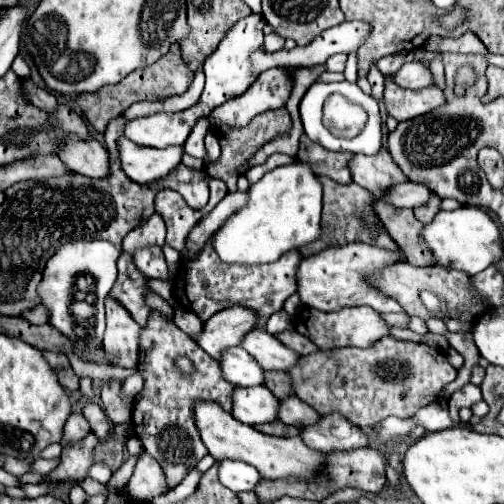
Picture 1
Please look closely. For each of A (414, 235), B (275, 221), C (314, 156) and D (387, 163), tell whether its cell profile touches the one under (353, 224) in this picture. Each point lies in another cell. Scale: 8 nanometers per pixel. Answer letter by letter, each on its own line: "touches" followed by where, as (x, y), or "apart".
A: touches (383, 225)
B: touches (321, 216)
C: touches (335, 180)
D: touches (365, 188)

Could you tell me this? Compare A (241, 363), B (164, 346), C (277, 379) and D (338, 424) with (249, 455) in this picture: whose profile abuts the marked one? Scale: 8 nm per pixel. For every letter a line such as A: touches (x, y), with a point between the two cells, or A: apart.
A: apart
B: touches (196, 423)
C: apart
D: touches (310, 447)

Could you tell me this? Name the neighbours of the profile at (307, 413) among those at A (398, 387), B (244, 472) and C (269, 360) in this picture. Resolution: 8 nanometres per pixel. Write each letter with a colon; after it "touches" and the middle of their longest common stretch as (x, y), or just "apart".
A: touches (307, 404)
B: apart
C: apart

